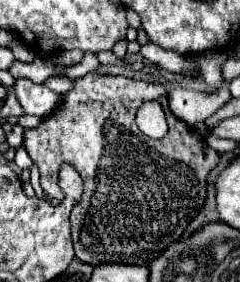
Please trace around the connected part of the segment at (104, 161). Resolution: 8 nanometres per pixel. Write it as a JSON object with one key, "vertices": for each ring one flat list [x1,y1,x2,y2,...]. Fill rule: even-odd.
{"vertices":[[89,73,77,79,75,87,63,95,63,105,57,113,41,121,37,129,25,131,23,147,39,167,41,187,51,197,65,197,59,187,59,169,63,163,73,165,75,171,83,177,83,203,75,203,71,209,71,237,77,259,89,265,149,265,155,261,171,243,181,239,187,225,205,205,207,175,221,159,221,153,211,149,193,127,171,113,165,85,157,81,147,85,147,81,99,73],[145,101,159,101,163,105,169,123,169,133,163,139,151,139,135,125,135,113]]}

